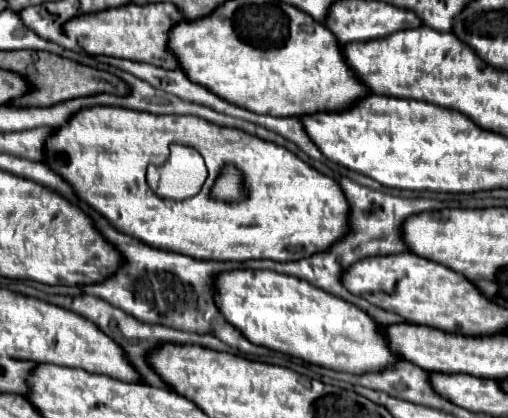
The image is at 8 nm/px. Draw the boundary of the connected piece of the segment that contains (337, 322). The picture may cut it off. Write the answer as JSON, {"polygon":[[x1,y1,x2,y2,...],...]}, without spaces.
{"polygon":[[228,270,216,274,212,284,218,312,256,346,350,374,376,372,398,360,384,344,378,322,304,280,272,270]]}

